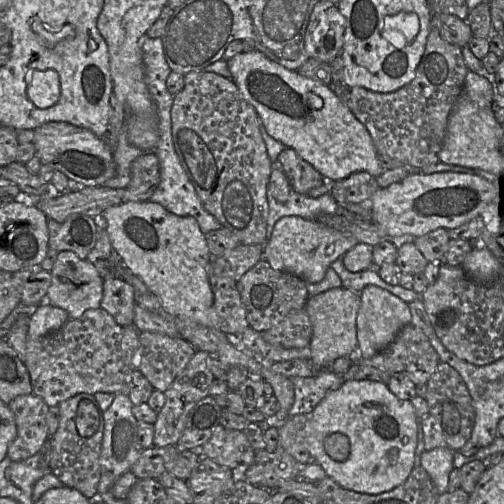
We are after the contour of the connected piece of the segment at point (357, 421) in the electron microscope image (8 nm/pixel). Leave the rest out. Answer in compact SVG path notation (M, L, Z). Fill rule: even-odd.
M348 380L329 392L308 415L306 424L306 446L312 461L319 463L327 476L343 488L365 494L380 494L390 491L406 481L414 468L417 445L417 415L410 400L397 398L381 382ZM332 433L345 434L350 441L350 455L344 462L330 458L324 448L325 438Z

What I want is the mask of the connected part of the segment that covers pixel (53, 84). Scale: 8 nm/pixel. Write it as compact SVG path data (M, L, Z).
M35 70L30 76L27 93L34 105L46 109L60 99L60 78L55 70Z

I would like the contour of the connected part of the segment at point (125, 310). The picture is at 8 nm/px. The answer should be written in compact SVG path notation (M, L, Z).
M118 278L104 279L100 309L107 311L120 326L133 325L135 305L131 285Z

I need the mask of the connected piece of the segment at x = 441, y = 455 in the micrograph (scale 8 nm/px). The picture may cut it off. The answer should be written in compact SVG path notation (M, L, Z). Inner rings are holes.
M447 446L423 451L420 465L428 473L438 494L447 492L449 474L454 469L454 451Z

